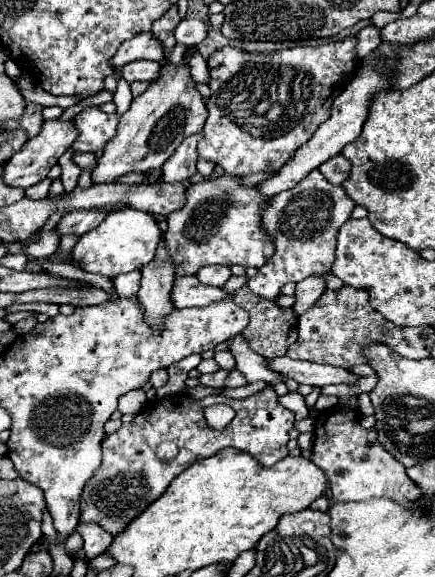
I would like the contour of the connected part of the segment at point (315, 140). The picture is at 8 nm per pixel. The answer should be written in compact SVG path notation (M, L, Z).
M363 66L359 70L359 74L347 84L347 88L335 98L333 106L331 106L331 118L327 122L323 122L317 132L303 144L299 146L299 150L295 150L295 158L287 160L273 176L269 176L267 180L259 182L257 188L259 188L259 194L271 198L279 192L285 192L285 190L291 190L299 180L303 180L311 170L315 170L321 162L325 162L327 158L333 158L337 156L345 144L353 142L359 134L361 134L361 126L367 118L367 112L369 112L369 102L371 102L371 96L379 90L387 90L389 88L389 76L385 70L371 70L367 66Z

